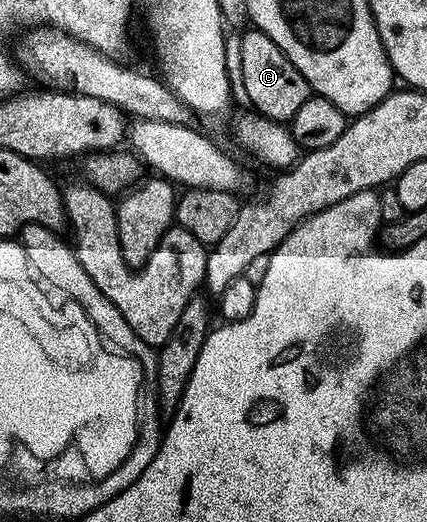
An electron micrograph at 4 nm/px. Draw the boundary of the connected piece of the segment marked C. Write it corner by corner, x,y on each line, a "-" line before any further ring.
249,28
242,34
238,42
238,78
242,81
242,90
250,101
249,109
255,114
262,114
274,122
289,123
296,114
300,104
312,97
308,80
304,80
302,73
280,52
276,40
257,28

